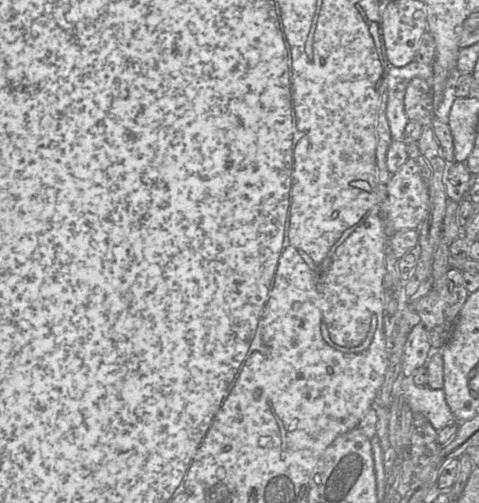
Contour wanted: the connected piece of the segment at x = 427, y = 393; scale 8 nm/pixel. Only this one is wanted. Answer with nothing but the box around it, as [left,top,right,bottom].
[401,376,456,431]

